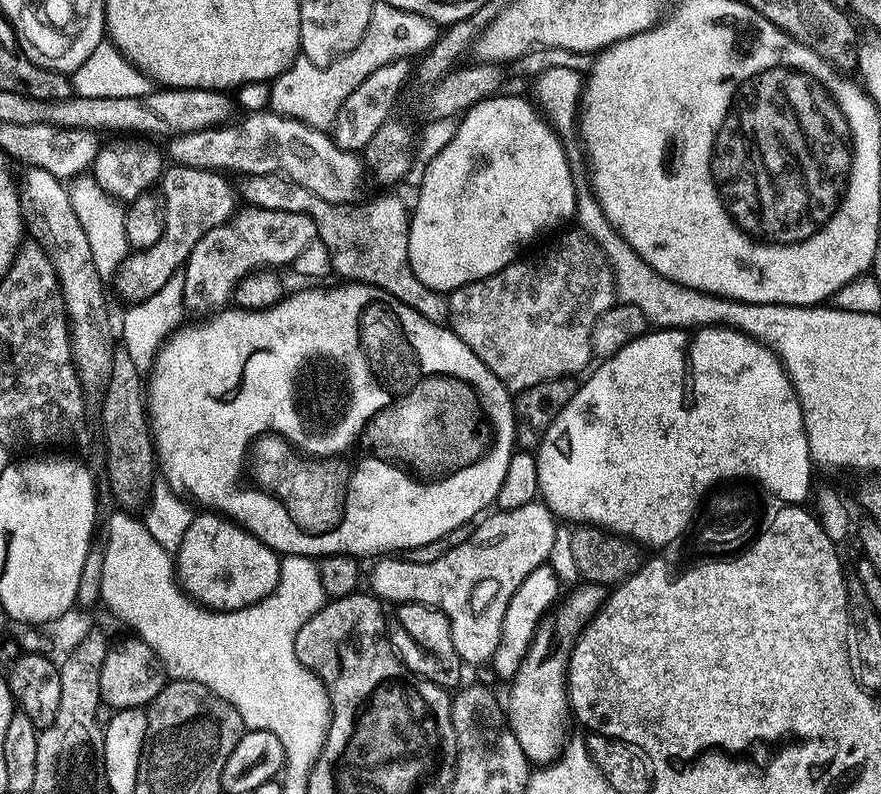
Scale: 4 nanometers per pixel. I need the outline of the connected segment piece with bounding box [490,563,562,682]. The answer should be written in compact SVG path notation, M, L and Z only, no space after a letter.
M549 563L532 570L526 576L526 582L522 582L522 586L514 590L514 598L510 598L510 606L506 606L498 650L490 661L490 668L493 668L504 682L511 681L512 677L518 674L520 667L529 659L534 648L534 641L538 636L538 629L541 627L540 619L544 615L547 617L553 611L554 605L561 596L562 585Z

